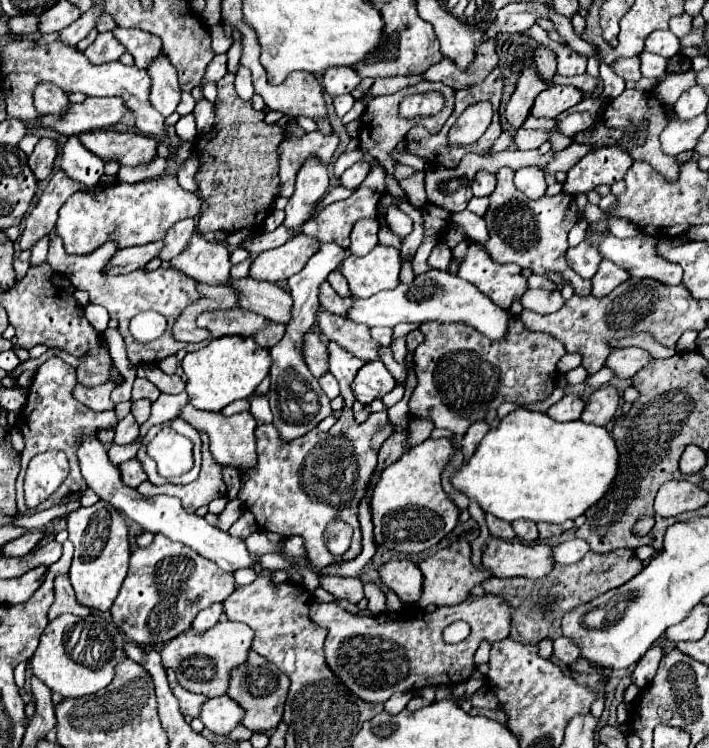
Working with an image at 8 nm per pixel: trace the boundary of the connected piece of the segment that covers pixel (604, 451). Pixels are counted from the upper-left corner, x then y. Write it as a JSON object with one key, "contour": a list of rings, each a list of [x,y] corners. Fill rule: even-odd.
{"contour":[[[516,408],[508,416],[504,416],[496,428],[490,428],[472,458],[464,460],[464,464],[450,476],[450,484],[456,490],[464,492],[470,500],[474,498],[484,512],[490,512],[500,520],[512,522],[524,518],[534,522],[544,520],[562,524],[566,520],[574,520],[588,506],[596,504],[614,482],[616,470],[618,452],[614,446],[614,438],[606,428],[586,424],[582,420],[554,422],[544,412]]]}

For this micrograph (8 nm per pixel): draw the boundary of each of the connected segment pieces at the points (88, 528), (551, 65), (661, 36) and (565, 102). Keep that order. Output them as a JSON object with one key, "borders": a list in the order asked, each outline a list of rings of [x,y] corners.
{"borders":[[[[104,500],[96,502],[90,508],[78,508],[70,512],[66,520],[70,534],[68,540],[74,544],[74,558],[68,572],[74,594],[82,606],[108,612],[128,572],[130,542],[128,542],[126,522],[120,516],[120,512],[116,512],[114,506]]],[[[540,44],[534,50],[534,62],[536,62],[536,68],[542,74],[542,78],[546,78],[548,84],[552,84],[552,76],[556,72],[556,54],[550,48]]],[[[658,30],[646,38],[646,50],[664,58],[672,58],[680,50],[680,40],[670,30]]],[[[552,84],[544,92],[538,94],[538,98],[534,102],[534,108],[532,108],[532,116],[556,118],[558,114],[576,106],[580,100],[582,100],[582,90],[578,90],[574,86]]]]}

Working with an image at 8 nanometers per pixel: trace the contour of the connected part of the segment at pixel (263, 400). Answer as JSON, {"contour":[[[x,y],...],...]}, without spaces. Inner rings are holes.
{"contour":[[[266,396],[252,398],[252,402],[250,402],[250,412],[254,414],[256,420],[262,420],[264,424],[270,424],[270,422],[272,422],[272,412],[270,412],[268,398],[266,398]]]}

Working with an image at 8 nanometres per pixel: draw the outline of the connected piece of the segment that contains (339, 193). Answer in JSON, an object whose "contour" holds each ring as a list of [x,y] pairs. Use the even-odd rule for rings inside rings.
{"contour":[[[338,186],[338,188],[330,190],[330,192],[322,198],[322,202],[320,202],[320,208],[318,208],[318,210],[322,210],[324,206],[328,206],[328,204],[332,204],[332,202],[336,202],[336,200],[344,200],[344,198],[352,196],[352,192],[354,192],[354,190],[348,190],[348,188],[344,188],[344,186]]]}

